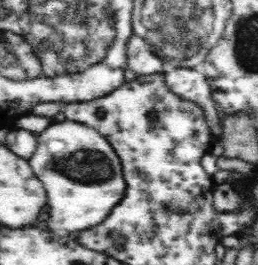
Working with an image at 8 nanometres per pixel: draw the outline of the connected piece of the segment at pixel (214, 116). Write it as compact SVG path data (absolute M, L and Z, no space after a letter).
M173 68L164 71L164 83L180 99L191 101L202 108L214 140L222 138L222 115L211 98L206 76L194 68Z

